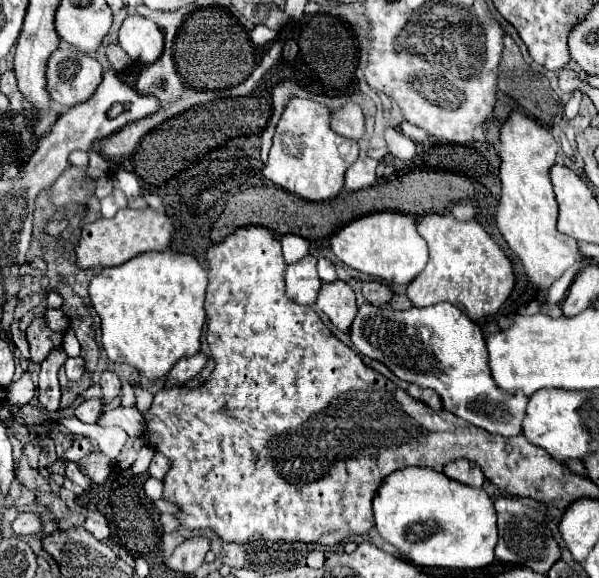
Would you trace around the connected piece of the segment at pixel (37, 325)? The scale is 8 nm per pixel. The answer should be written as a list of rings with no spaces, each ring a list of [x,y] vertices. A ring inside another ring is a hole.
[[[38,314],[38,316],[34,316],[34,320],[30,322],[30,326],[26,328],[26,338],[28,338],[28,344],[30,344],[32,360],[40,364],[40,362],[46,360],[46,356],[48,356],[54,348],[60,348],[60,346],[62,346],[64,334],[52,330],[52,328],[48,328],[44,316]]]

